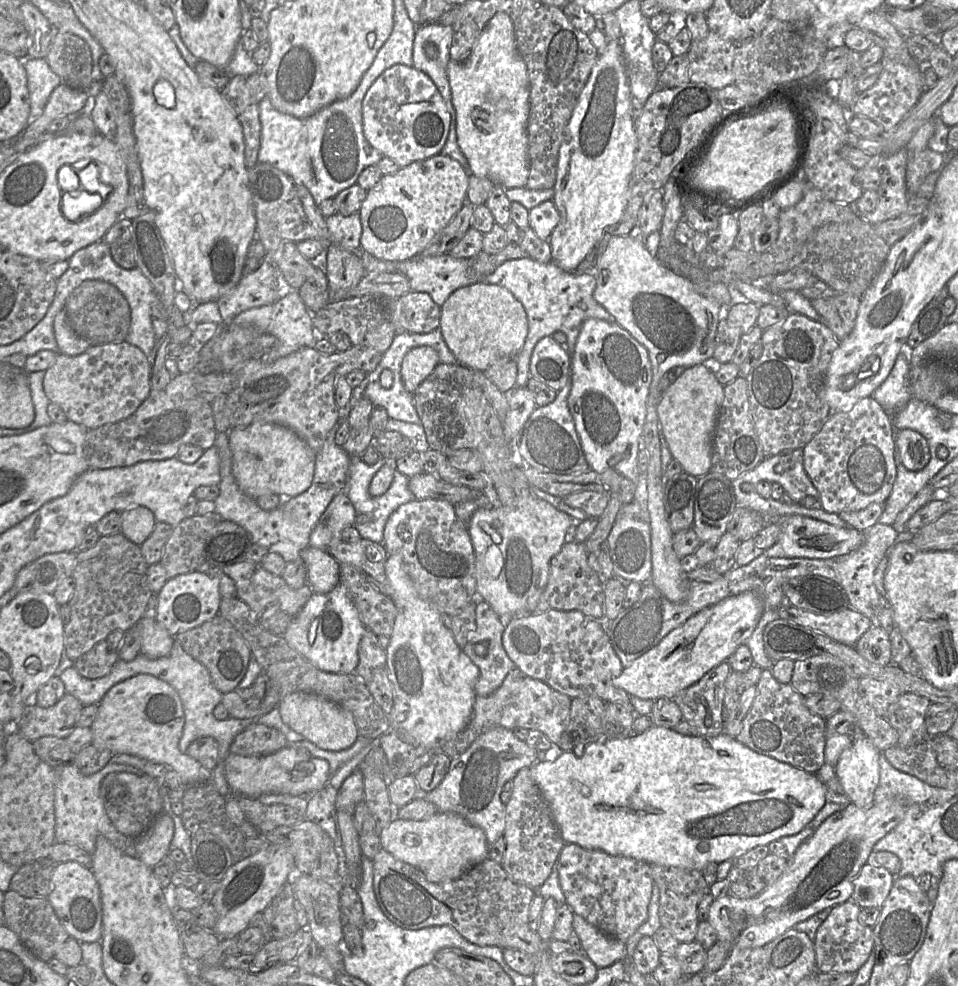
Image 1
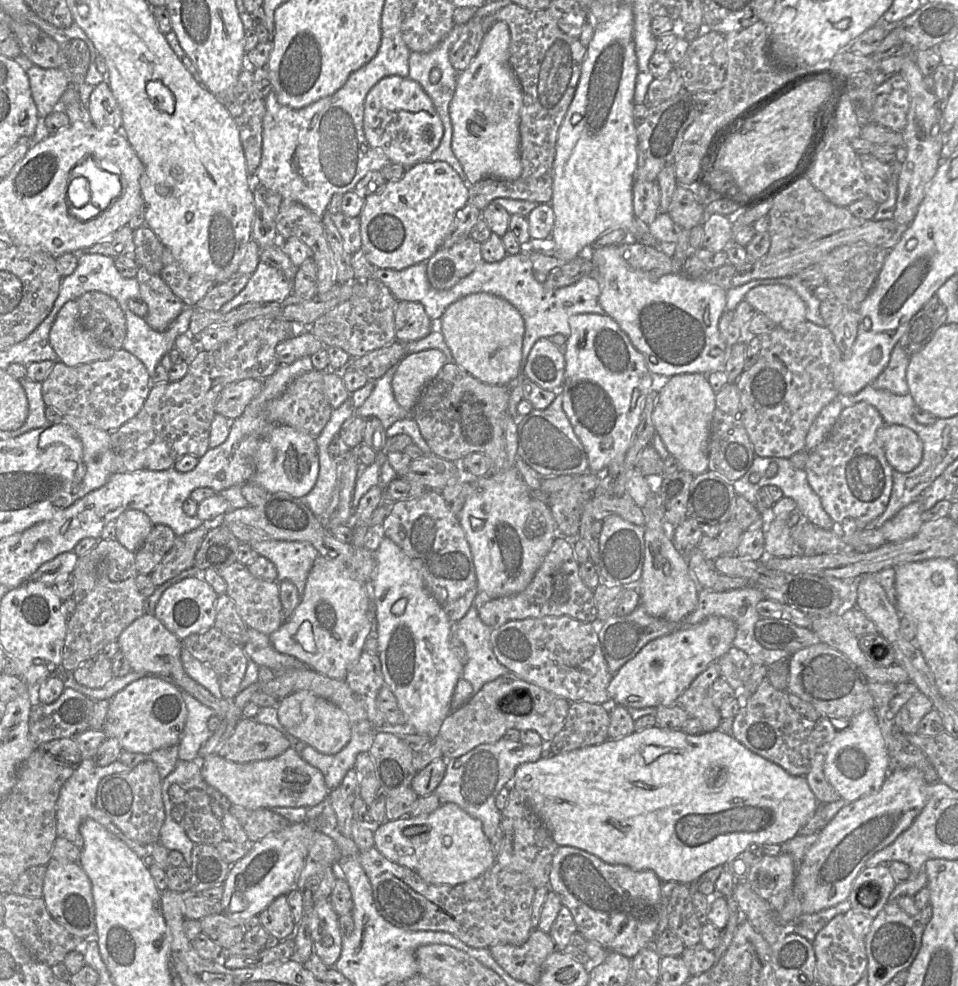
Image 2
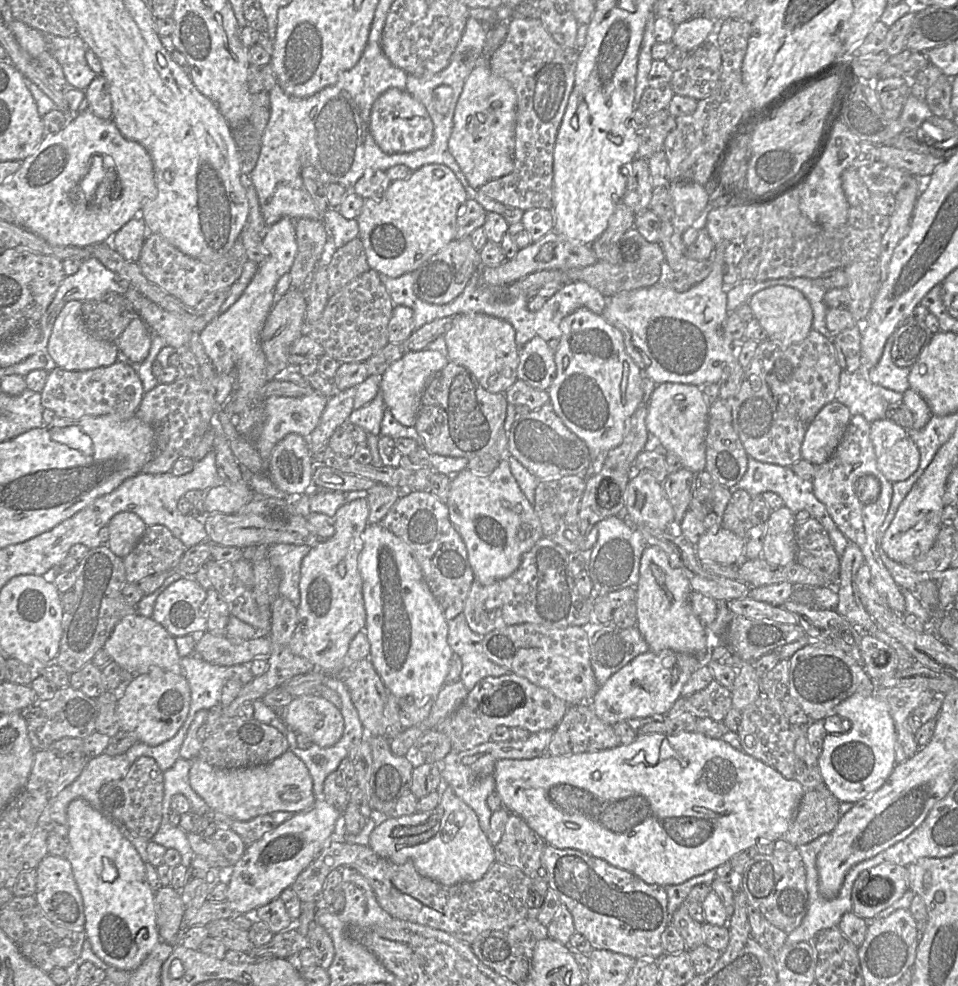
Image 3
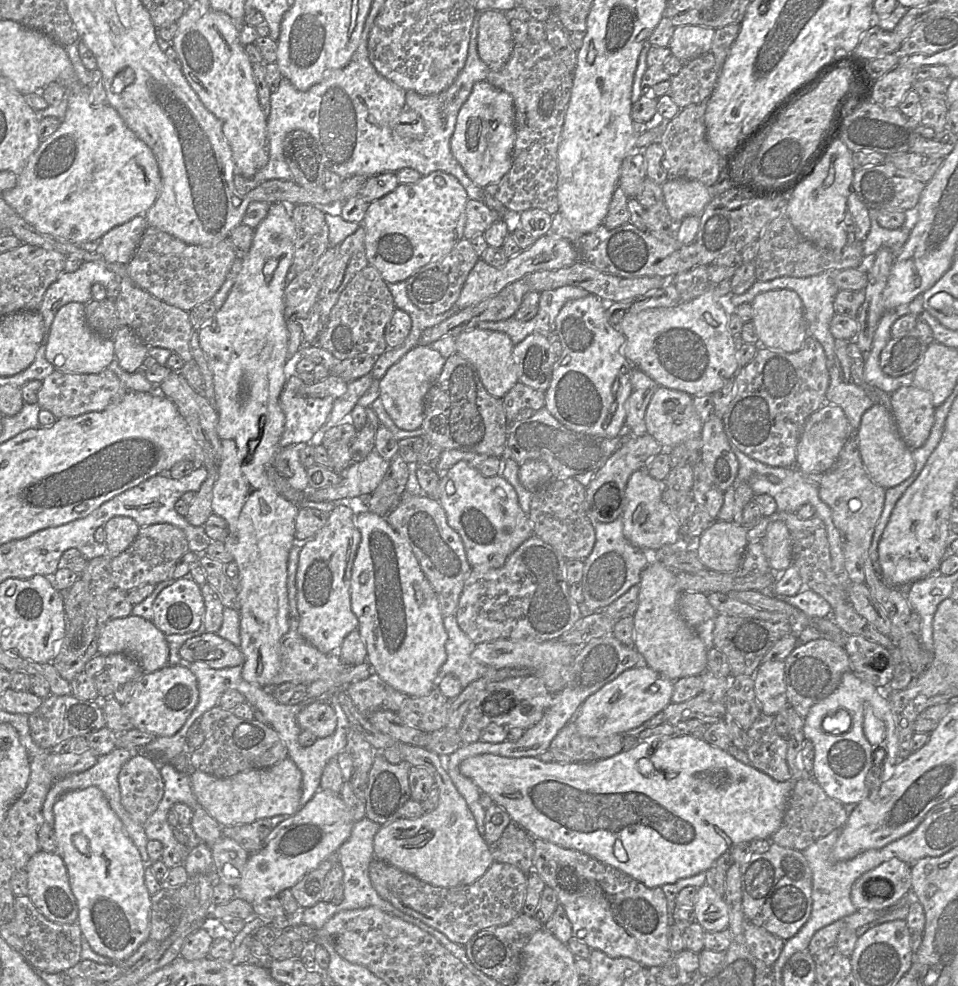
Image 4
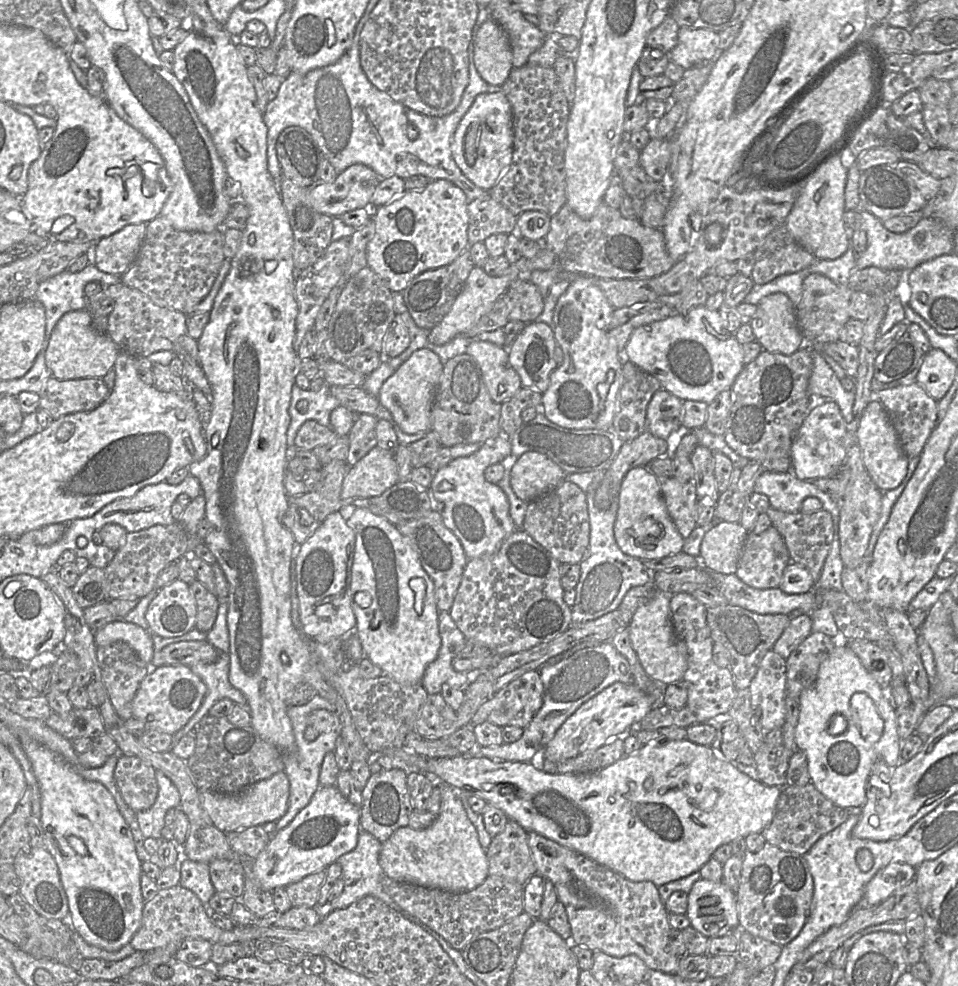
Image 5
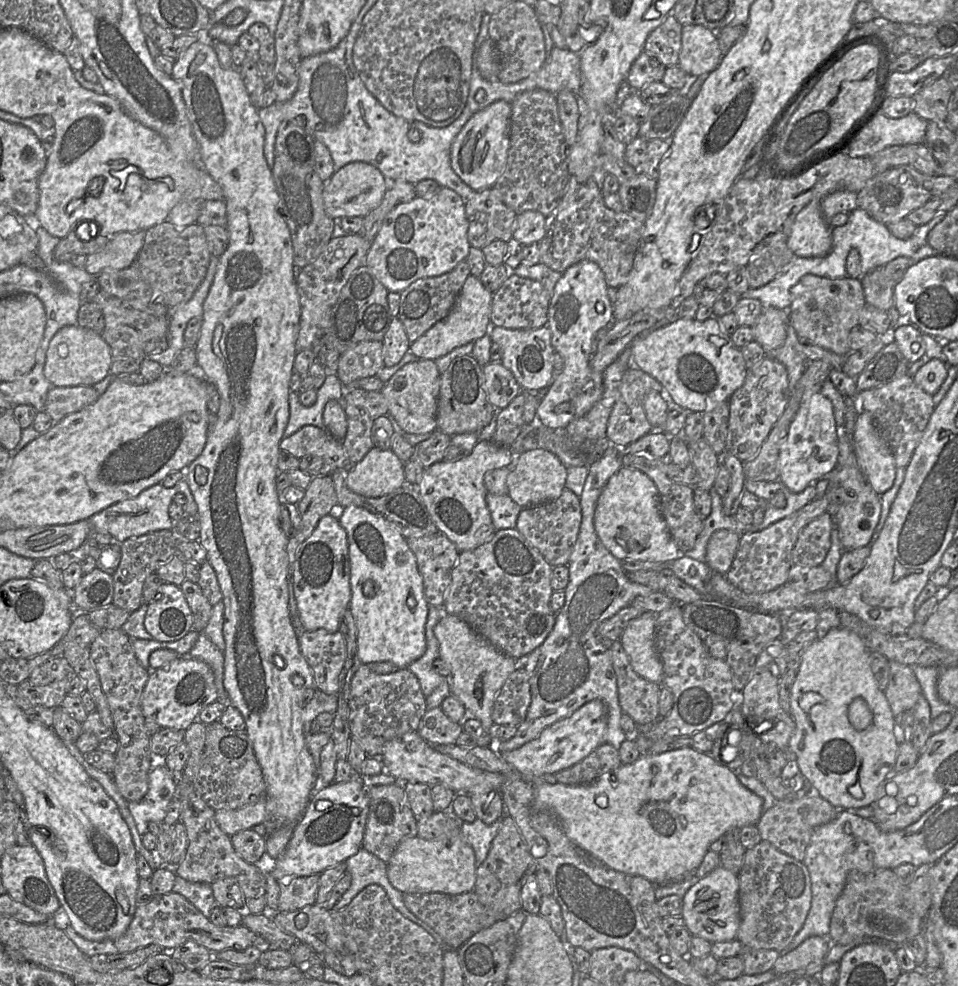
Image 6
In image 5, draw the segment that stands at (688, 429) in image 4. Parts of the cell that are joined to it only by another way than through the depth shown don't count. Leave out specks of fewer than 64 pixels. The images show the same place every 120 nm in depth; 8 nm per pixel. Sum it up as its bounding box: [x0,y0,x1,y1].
[647,391,683,440]

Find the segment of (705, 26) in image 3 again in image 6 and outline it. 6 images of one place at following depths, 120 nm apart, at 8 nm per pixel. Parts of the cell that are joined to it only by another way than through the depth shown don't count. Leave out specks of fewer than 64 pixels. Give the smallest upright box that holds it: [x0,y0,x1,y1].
[678,25,721,77]

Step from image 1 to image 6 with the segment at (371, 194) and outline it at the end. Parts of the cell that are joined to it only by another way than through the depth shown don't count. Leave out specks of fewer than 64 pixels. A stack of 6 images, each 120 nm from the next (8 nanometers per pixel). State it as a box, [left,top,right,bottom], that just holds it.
[366,187,471,293]

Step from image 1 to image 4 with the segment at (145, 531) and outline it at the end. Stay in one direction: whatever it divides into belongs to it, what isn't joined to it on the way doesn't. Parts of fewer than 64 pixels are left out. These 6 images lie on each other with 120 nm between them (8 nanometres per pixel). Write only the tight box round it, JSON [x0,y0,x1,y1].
[104,516,140,558]

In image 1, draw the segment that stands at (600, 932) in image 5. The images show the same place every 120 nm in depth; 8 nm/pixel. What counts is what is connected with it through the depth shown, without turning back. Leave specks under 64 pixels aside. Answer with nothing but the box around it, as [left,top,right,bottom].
[557,843,654,943]

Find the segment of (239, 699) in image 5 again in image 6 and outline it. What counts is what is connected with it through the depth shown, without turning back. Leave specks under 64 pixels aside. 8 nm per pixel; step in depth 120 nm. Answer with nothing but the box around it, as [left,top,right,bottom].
[188,632,228,703]

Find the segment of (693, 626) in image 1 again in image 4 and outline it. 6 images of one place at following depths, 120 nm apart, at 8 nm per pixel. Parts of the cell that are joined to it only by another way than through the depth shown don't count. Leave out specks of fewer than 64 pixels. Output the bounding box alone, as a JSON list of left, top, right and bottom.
[573,658,674,738]

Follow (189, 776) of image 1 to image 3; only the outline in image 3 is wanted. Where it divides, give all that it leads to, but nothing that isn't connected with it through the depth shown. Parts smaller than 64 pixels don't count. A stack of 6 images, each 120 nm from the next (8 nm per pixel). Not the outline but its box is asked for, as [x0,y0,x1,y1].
[117,668,190,746]

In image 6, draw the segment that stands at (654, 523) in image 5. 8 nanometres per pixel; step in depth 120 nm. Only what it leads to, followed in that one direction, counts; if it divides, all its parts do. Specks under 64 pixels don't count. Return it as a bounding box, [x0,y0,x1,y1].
[594,467,684,563]

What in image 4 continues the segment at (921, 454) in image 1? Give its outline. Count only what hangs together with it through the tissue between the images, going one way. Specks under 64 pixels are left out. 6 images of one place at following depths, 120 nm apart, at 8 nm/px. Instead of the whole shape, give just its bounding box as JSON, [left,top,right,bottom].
[855,404,915,489]

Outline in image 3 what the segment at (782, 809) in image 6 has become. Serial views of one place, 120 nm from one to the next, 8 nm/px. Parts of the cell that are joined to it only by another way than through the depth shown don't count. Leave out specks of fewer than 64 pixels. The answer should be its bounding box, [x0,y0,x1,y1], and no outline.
[782,783,841,846]

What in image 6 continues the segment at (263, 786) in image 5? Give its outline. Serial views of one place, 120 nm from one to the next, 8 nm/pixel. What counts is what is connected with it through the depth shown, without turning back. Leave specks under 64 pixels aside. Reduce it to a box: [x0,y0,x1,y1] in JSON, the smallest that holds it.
[214,797,267,836]

